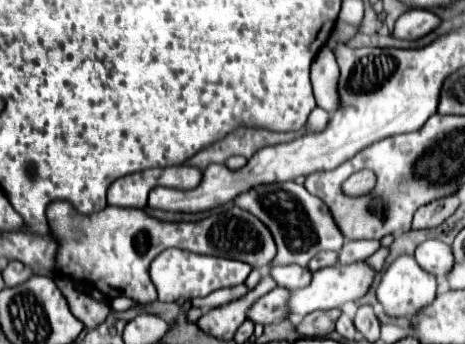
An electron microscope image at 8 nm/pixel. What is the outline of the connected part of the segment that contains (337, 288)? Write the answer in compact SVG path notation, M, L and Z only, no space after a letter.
M358 263L358 265L334 265L334 267L324 267L318 269L316 273L312 273L312 281L310 285L290 291L288 303L286 303L286 313L288 315L298 315L304 317L316 309L336 309L342 307L348 301L356 301L360 299L368 287L372 285L374 279L374 271L370 271L370 267L366 263Z

